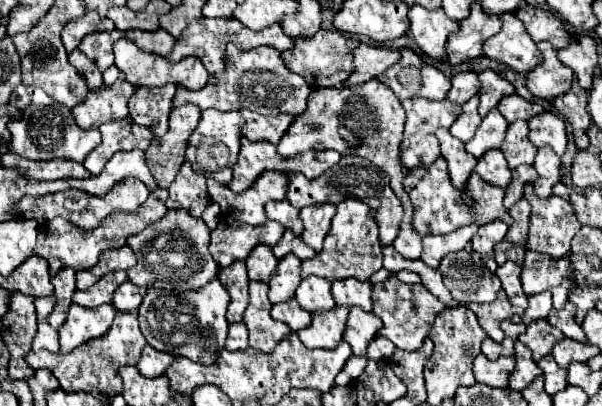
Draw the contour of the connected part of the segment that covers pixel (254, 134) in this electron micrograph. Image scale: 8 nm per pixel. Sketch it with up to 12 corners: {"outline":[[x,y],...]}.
{"outline":[[293,115],[245,117],[243,137],[249,141],[279,143]]}

